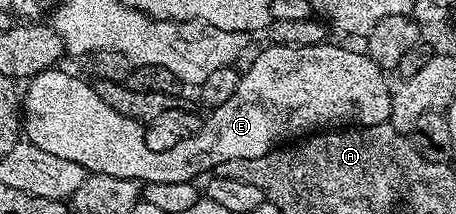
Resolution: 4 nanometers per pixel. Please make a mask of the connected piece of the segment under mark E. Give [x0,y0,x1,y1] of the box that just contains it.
[22,43,393,185]

